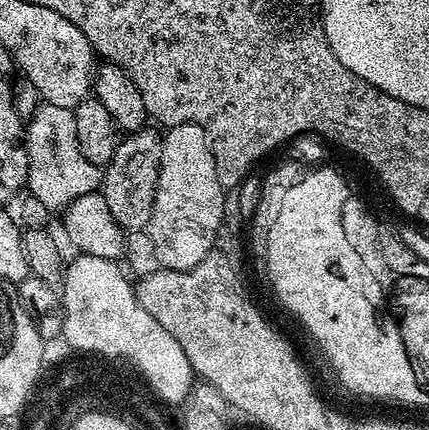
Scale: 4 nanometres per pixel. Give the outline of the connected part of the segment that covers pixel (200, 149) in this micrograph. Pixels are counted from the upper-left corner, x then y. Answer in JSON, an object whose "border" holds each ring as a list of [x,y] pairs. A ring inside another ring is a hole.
{"border":[[[191,122],[171,126],[165,133],[161,135],[162,155],[160,156],[159,178],[155,186],[154,206],[151,208],[148,232],[152,236],[152,244],[156,244],[156,256],[160,256],[165,269],[187,270],[215,249],[214,240],[220,234],[214,229],[217,183],[214,178],[213,163],[210,162],[214,149],[210,146],[206,133]]]}

